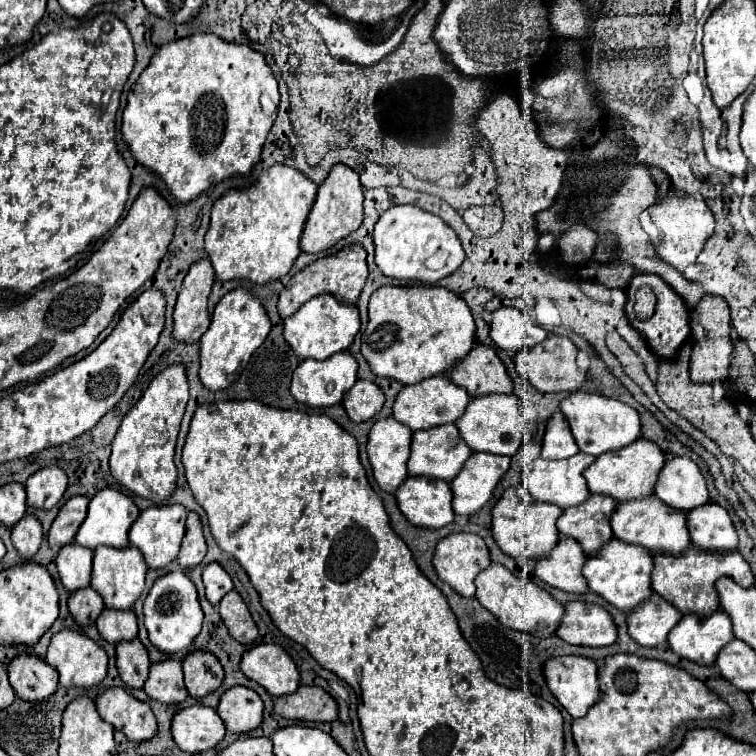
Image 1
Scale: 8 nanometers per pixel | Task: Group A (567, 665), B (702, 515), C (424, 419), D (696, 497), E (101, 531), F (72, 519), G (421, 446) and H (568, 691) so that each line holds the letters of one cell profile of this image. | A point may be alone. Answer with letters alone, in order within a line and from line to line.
A H
B
C
D
E
F
G

